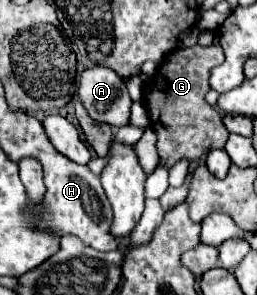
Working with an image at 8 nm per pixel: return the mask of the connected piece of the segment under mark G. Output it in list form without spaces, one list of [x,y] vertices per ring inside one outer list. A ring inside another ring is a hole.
[[[219,44],[211,47],[193,45],[187,49],[177,49],[165,57],[165,61],[157,71],[155,81],[147,85],[143,101],[149,109],[151,125],[159,137],[157,139],[159,155],[161,159],[167,161],[167,165],[173,165],[183,157],[193,161],[199,159],[205,151],[225,147],[229,131],[219,111],[205,101],[205,95],[211,89],[210,71],[223,61],[224,51]]]

